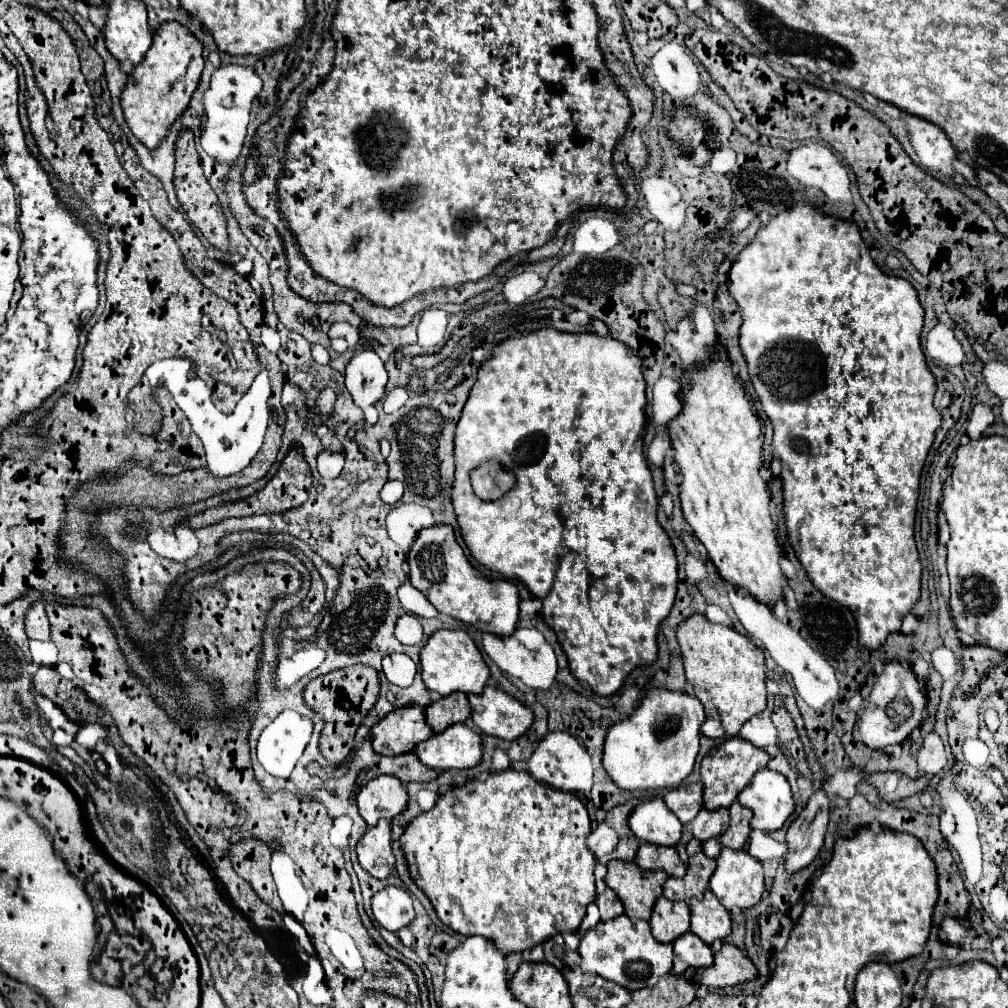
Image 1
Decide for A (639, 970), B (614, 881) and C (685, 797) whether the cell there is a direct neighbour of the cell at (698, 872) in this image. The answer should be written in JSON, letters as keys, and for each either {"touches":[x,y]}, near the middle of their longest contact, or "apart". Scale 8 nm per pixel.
{"A":"apart","B":{"touches":[663,884]},"C":"apart"}

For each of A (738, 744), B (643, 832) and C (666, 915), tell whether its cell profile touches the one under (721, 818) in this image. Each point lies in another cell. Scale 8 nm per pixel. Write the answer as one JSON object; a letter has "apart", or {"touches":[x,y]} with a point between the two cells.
{"A":{"touches":[715,809]},"B":{"touches":[680,835]},"C":"apart"}

